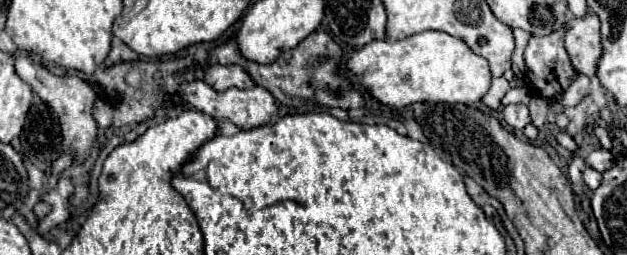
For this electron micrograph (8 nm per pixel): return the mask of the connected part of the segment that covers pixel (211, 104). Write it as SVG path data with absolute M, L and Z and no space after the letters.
M190 82L190 84L184 84L180 86L180 94L184 96L186 102L190 102L196 110L208 114L208 116L224 116L228 118L230 122L234 122L240 130L250 130L250 128L256 128L256 126L262 126L262 124L268 124L270 118L280 110L278 102L274 100L274 96L262 88L262 86L254 86L254 88L248 88L248 90L240 90L240 88L230 88L226 92L218 92L214 90L212 86L208 86L206 82Z

